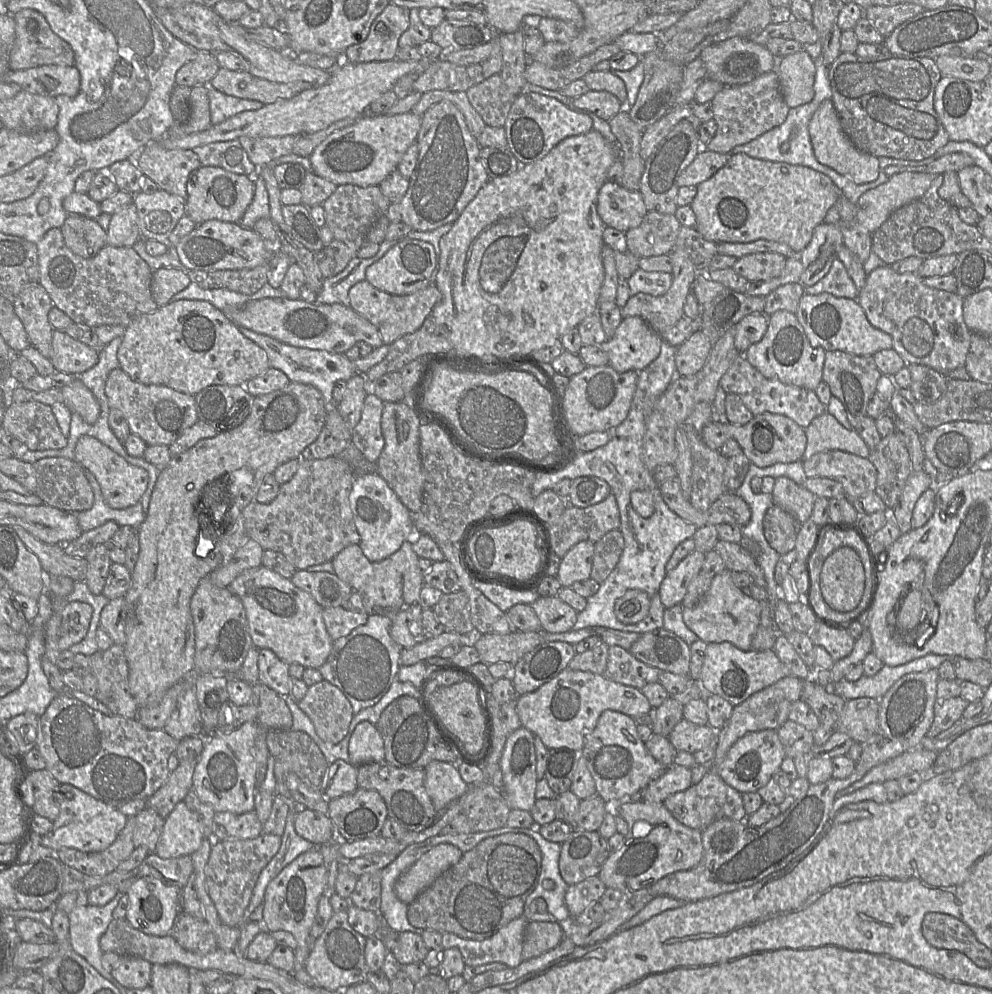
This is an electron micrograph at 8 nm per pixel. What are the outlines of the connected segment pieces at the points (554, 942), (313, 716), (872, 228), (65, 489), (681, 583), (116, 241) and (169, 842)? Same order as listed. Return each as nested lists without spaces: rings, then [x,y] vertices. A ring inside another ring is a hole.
[[[529,921],[522,951],[522,960],[529,960],[555,948],[566,935],[569,924],[557,921]]]
[[[322,679],[309,686],[303,699],[297,703],[309,717],[317,736],[323,742],[337,744],[346,736],[354,714],[350,702],[336,686]]]
[[[902,172],[864,192],[857,203],[857,220],[873,234],[897,209],[919,199],[937,175],[926,172]]]
[[[46,457],[33,466],[37,477],[35,494],[44,504],[66,512],[83,512],[93,506],[92,487],[77,461]]]
[[[694,550],[672,571],[666,573],[658,591],[658,595],[665,608],[681,604],[690,582],[702,570],[705,558],[705,553]]]
[[[133,202],[112,214],[107,230],[107,244],[132,247],[139,237],[138,215]]]
[[[183,800],[165,818],[155,853],[163,859],[191,856],[203,838],[202,825]]]

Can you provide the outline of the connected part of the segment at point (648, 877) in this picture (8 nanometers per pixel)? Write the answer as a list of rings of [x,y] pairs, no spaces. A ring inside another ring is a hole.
[[[637,801],[618,804],[618,815],[628,824],[624,845],[610,853],[598,874],[608,888],[634,892],[649,888],[661,878],[695,867],[702,858],[702,835],[676,820],[662,803]]]

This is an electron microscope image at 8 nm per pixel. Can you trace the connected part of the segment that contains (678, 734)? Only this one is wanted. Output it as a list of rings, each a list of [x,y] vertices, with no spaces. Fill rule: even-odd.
[[[686,719],[676,724],[668,738],[676,751],[695,752],[708,747],[715,739],[716,731],[707,725],[697,725]]]

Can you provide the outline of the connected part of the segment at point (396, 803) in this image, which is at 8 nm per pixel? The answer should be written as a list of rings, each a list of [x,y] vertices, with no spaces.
[[[373,762],[357,766],[357,786],[374,790],[383,798],[388,817],[395,820],[408,832],[419,832],[430,826],[437,815],[424,787],[424,769],[402,769],[387,762]]]

